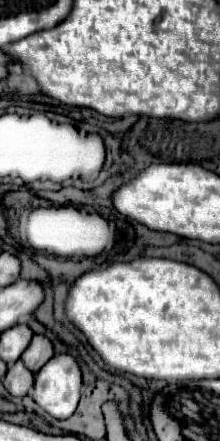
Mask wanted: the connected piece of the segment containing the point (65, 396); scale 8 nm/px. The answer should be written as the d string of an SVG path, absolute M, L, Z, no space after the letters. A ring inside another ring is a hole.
M53 356L37 374L33 400L53 418L69 418L79 404L81 370L73 356Z

